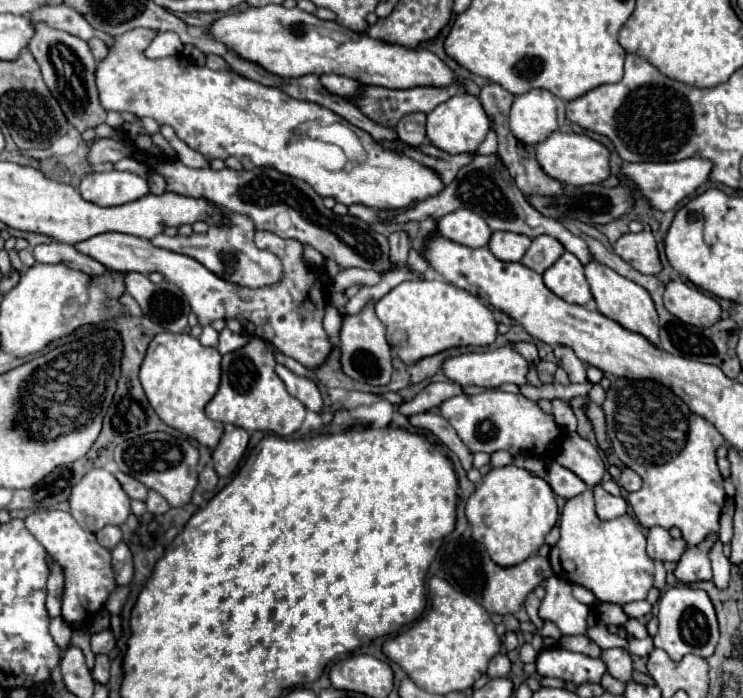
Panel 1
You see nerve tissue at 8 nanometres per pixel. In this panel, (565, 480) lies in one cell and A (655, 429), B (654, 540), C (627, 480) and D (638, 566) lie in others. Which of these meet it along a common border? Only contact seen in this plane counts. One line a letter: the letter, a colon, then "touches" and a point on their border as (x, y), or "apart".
A: apart
B: apart
C: apart
D: touches (577, 494)

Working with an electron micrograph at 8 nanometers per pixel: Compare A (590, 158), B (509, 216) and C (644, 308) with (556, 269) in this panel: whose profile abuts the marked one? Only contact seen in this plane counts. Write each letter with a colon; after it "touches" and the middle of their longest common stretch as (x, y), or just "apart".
A: apart
B: touches (576, 257)
C: touches (587, 283)

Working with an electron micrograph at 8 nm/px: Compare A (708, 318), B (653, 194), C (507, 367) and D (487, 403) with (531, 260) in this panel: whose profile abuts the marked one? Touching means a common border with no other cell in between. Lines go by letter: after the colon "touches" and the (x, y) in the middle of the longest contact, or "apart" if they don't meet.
A: apart
B: apart
C: apart
D: apart

